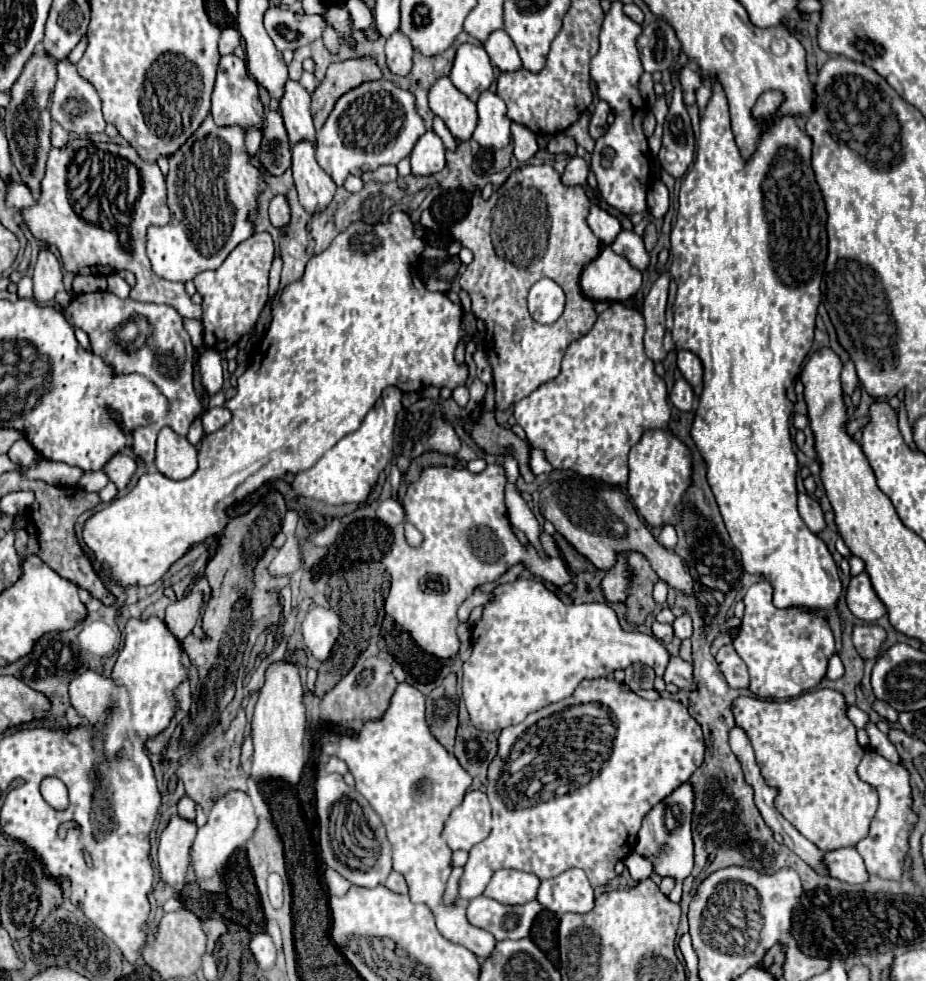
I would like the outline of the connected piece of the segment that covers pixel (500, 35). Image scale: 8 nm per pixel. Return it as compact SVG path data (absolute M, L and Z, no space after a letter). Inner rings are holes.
M498 29L494 31L488 41L484 43L484 49L486 53L490 55L492 59L492 65L506 73L506 71L520 71L522 69L522 61L520 61L520 55L512 43L512 39L506 35L504 29Z

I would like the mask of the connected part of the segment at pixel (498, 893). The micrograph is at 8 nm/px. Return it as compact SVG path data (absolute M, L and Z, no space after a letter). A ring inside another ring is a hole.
M500 869L494 873L484 895L502 905L524 905L536 897L538 887L540 879L536 875L516 869Z

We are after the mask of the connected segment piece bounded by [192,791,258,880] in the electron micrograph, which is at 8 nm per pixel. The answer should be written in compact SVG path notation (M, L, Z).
M232 791L224 799L220 799L208 813L208 823L198 829L198 837L192 845L192 867L198 880L219 874L224 869L228 857L254 835L256 825L258 825L258 817L246 793Z

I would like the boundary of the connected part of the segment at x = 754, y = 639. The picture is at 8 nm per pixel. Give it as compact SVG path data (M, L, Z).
M760 581L752 585L744 597L746 613L734 639L734 649L748 665L750 691L764 699L792 699L814 689L826 675L830 657L836 653L834 635L822 611L814 609L776 609L772 603L772 585Z

